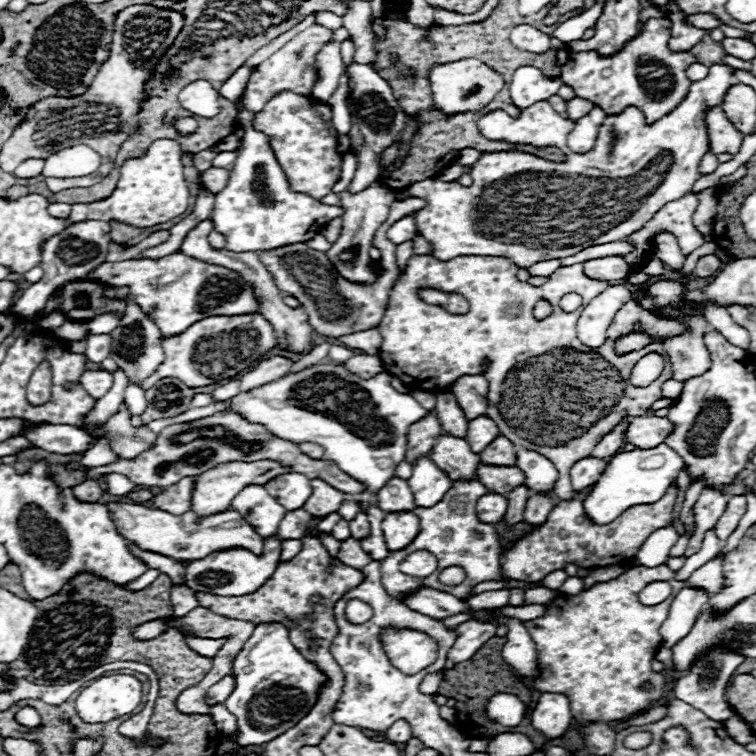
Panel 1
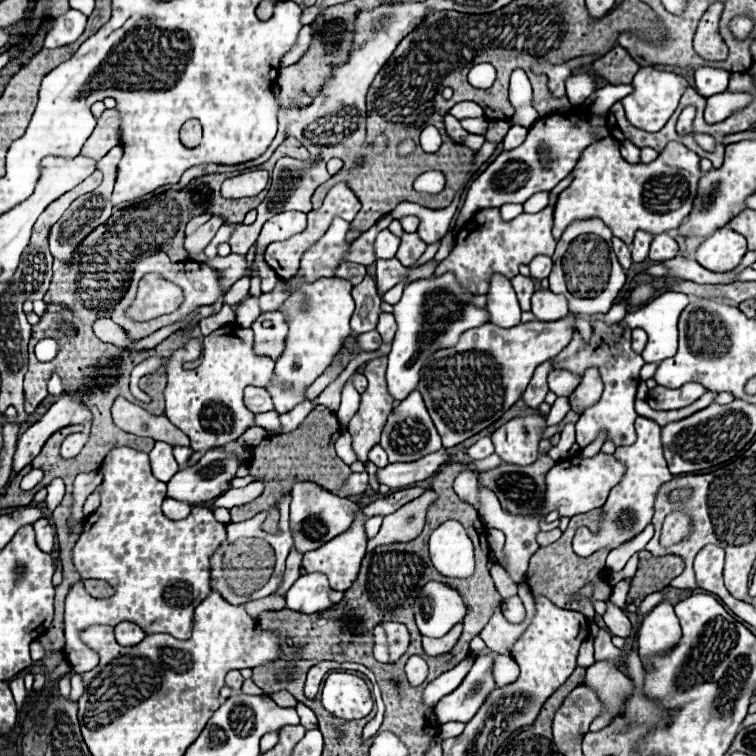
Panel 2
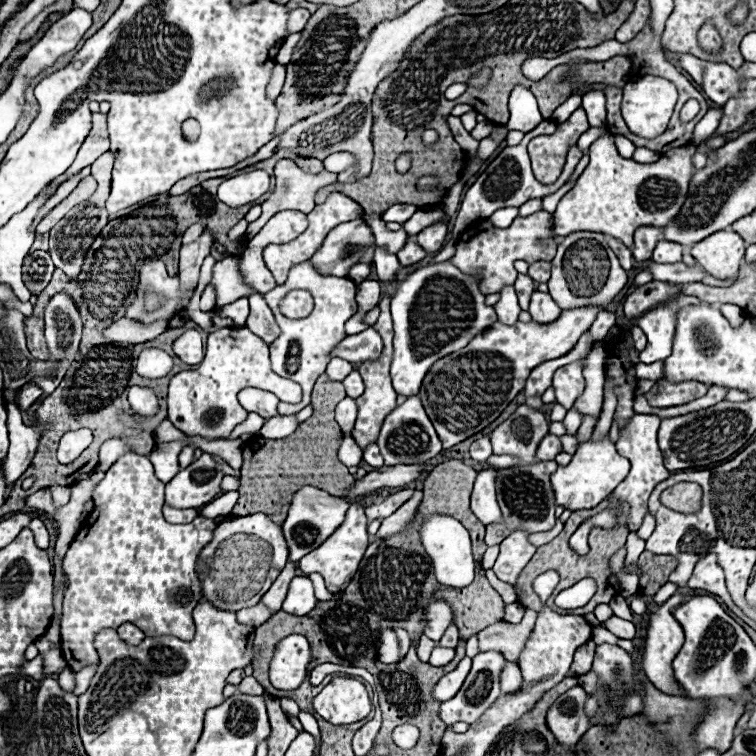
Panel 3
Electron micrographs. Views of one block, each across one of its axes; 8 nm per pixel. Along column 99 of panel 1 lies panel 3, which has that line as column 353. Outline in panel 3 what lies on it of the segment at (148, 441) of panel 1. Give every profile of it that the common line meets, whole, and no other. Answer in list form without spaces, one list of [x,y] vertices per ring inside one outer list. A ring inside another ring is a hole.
[[[385,294],[382,296],[382,300],[378,304],[380,306],[380,318],[374,324],[374,328],[380,328],[380,336],[384,340],[384,352],[382,352],[380,360],[376,360],[376,362],[362,362],[360,368],[358,368],[366,390],[364,390],[364,394],[360,398],[356,398],[358,418],[356,418],[356,426],[352,430],[352,438],[358,442],[360,448],[376,442],[376,436],[380,432],[380,426],[382,426],[384,418],[388,416],[388,412],[392,412],[392,408],[396,408],[396,396],[398,394],[394,392],[392,382],[390,382],[390,362],[392,362],[392,352],[394,352],[394,348],[392,348],[392,336],[394,334],[392,334],[392,318],[390,318],[390,301],[389,295]]]

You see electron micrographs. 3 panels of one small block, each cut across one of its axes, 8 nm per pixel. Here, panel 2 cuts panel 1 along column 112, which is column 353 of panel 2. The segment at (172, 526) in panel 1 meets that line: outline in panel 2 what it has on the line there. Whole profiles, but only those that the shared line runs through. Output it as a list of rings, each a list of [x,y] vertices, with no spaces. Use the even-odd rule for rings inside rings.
[[[294,482],[290,504],[290,528],[294,536],[294,546],[302,554],[320,548],[320,544],[326,544],[328,540],[340,536],[340,532],[346,532],[352,526],[352,520],[356,518],[358,510],[360,506],[352,500],[338,498],[312,482]]]

